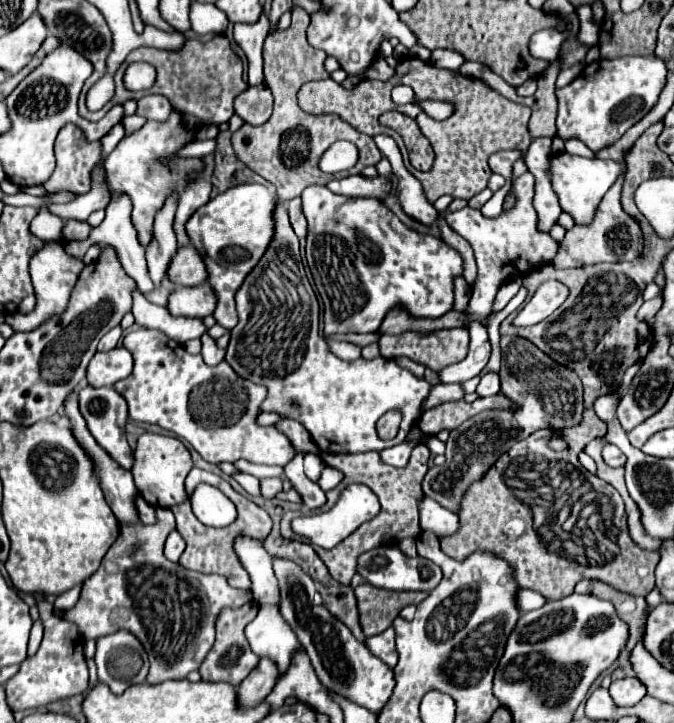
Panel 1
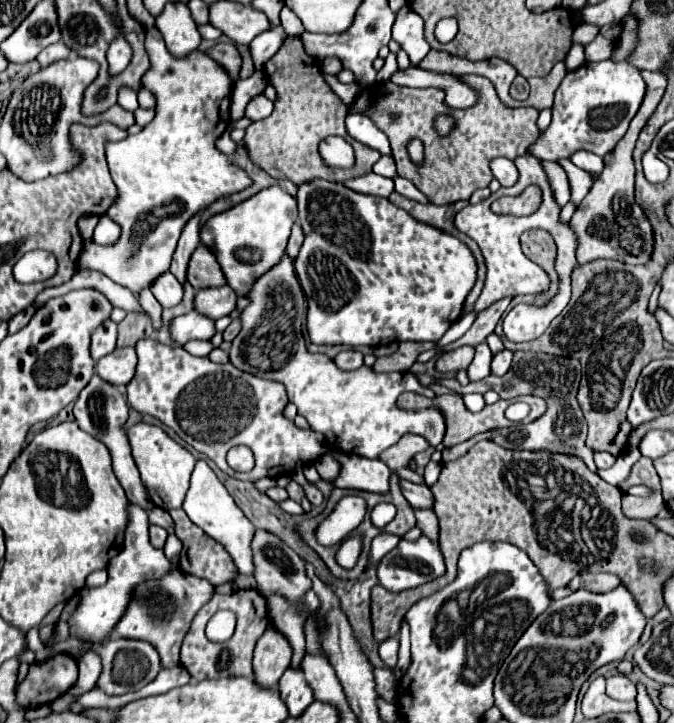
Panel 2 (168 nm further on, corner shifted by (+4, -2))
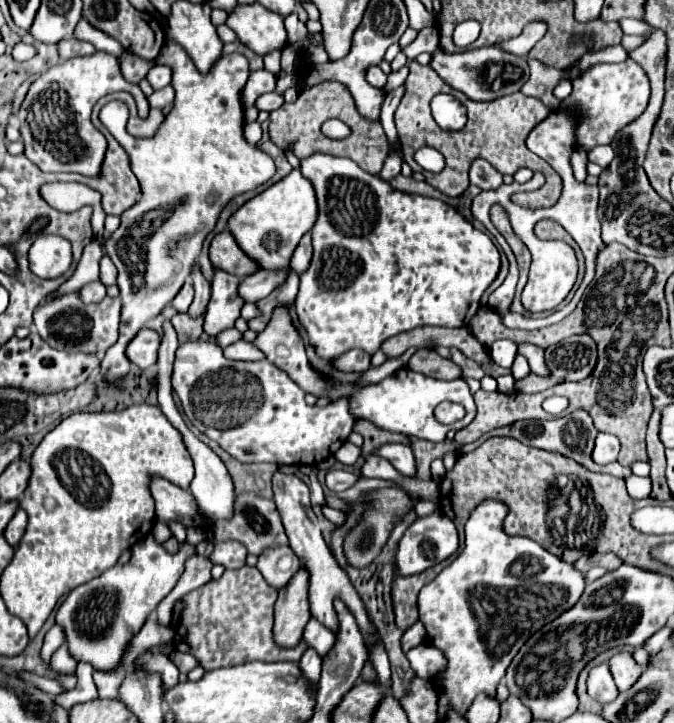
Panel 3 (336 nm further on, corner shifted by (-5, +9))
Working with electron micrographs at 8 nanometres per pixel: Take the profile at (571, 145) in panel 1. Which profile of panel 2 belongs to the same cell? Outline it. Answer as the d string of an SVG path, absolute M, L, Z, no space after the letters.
M585 150L575 152L575 154L571 156L571 162L573 162L577 168L581 168L581 170L585 170L585 172L589 172L589 174L599 174L601 168L603 168L603 158L597 156L597 154L593 154L593 152L585 152Z

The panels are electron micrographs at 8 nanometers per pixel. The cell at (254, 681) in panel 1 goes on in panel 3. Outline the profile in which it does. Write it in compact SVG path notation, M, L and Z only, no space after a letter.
M300 569L278 595L274 609L274 643L284 649L296 647L302 641L308 621L308 573Z

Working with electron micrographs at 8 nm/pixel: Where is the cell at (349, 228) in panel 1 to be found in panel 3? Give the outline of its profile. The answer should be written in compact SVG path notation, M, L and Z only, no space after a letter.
M314 153L308 159L300 161L300 171L302 175L312 183L318 199L318 219L312 227L312 245L314 245L314 255L310 261L310 267L300 275L300 291L296 297L296 313L302 321L302 325L308 331L308 343L316 347L320 357L336 357L346 353L352 347L366 349L368 353L374 353L380 349L382 341L388 337L394 337L398 333L410 331L414 327L422 325L432 325L432 327L462 327L470 323L470 317L474 317L480 297L486 291L486 287L496 279L498 269L500 269L500 253L490 241L490 237L478 229L474 229L458 211L454 211L450 205L438 201L438 199L428 199L422 195L410 195L396 191L390 183L382 181L378 175L370 175L362 171L354 161L348 161L344 157L330 157L322 153Z

